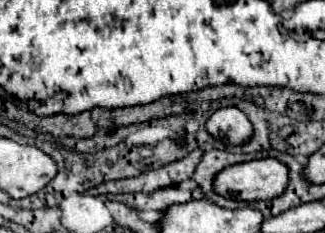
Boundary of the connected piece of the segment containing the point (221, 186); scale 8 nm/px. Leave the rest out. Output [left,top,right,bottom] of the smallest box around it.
[215,157,289,201]

